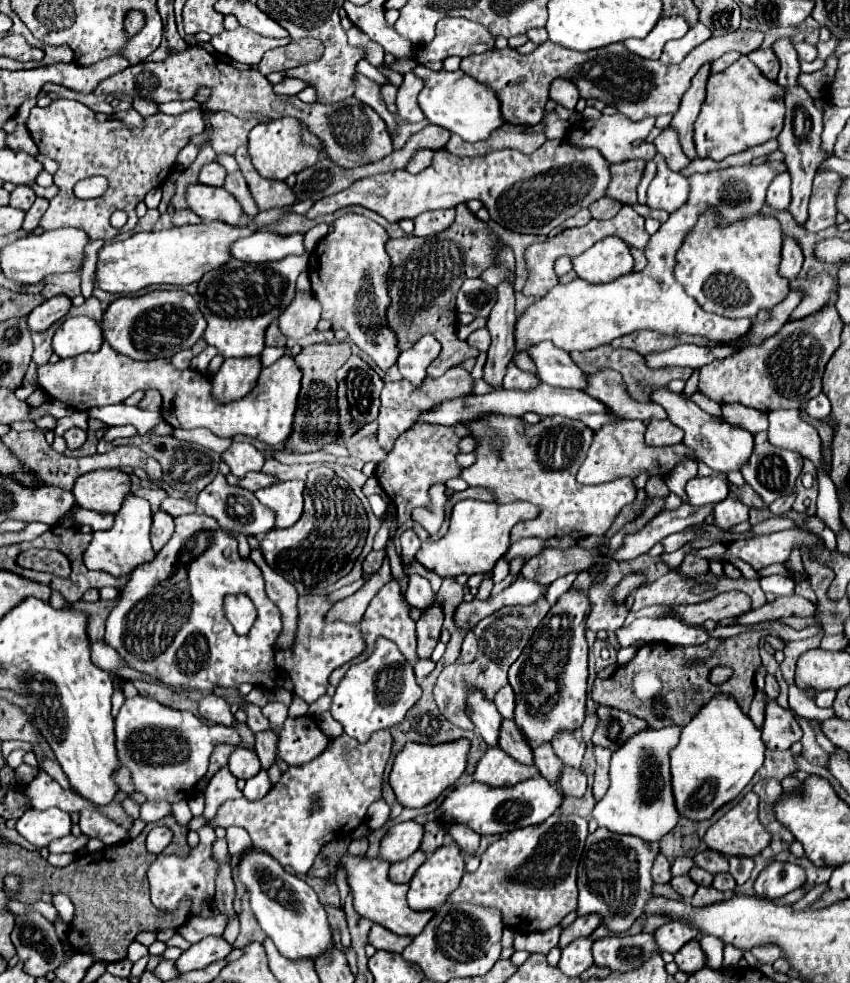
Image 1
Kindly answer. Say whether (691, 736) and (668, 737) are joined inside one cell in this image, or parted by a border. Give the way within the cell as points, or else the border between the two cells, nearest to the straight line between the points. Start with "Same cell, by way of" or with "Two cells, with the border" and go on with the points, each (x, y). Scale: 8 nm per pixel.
Two cells, with the border (680, 817), (674, 803), (674, 796), (672, 795), (669, 754), (680, 740), (681, 728)

